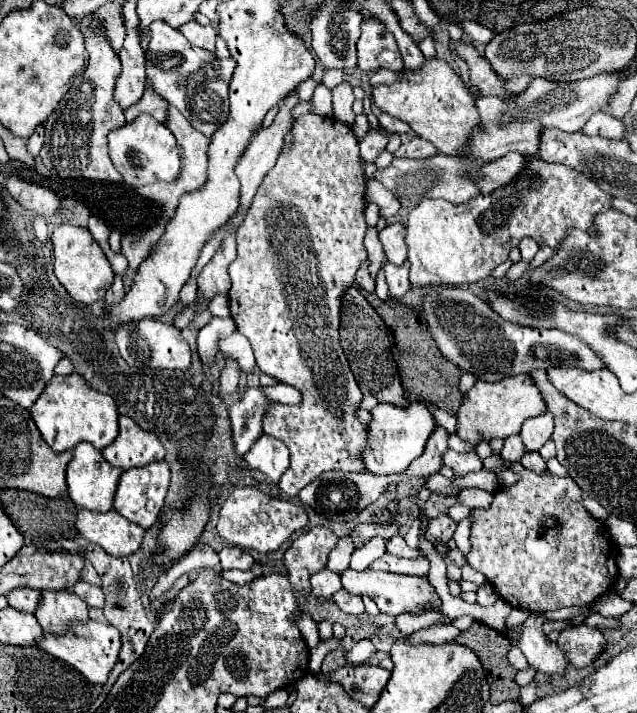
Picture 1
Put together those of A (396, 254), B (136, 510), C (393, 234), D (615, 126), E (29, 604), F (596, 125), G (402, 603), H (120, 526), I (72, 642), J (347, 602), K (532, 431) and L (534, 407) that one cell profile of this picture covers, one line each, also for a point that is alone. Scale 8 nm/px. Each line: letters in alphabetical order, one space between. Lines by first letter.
A C
B
D F
E
G
H
I
J
K
L

